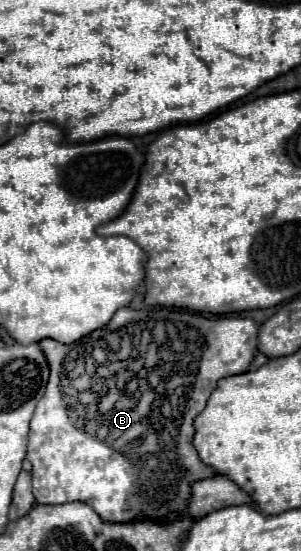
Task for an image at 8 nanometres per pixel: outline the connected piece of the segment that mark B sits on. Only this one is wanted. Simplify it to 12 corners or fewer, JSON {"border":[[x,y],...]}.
{"border":[[122,308],[50,380],[36,502],[182,520],[258,322]]}

